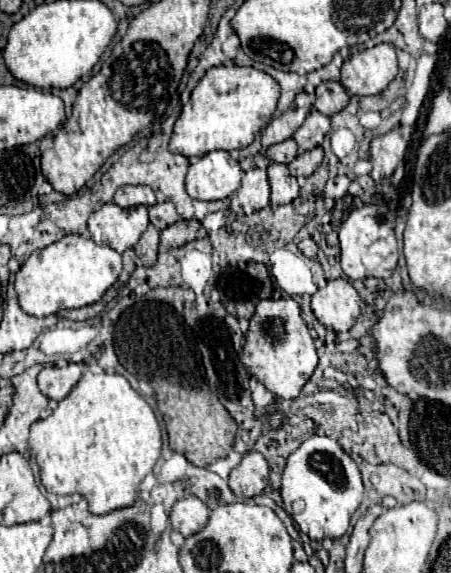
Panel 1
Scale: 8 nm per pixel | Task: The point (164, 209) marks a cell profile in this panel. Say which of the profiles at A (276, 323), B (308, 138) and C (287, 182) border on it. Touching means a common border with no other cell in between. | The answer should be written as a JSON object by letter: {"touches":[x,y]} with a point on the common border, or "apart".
{"A":"apart","B":"apart","C":"apart"}

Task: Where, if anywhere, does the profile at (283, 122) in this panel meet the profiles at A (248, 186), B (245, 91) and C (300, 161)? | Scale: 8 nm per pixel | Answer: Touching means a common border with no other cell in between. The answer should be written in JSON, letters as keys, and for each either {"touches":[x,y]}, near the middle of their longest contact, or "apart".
{"A":"apart","B":{"touches":[265,126]},"C":"apart"}

